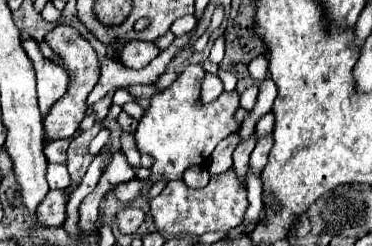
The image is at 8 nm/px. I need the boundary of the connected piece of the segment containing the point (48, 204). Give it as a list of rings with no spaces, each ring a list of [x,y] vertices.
[[[48,191],[34,215],[34,227],[60,227],[66,219],[66,193]]]

